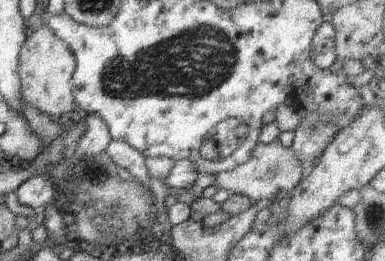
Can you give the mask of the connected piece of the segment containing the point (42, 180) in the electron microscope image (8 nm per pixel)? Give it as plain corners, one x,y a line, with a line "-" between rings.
37,175
18,186
16,197
20,205
37,210
51,203
55,190
56,185
49,176

